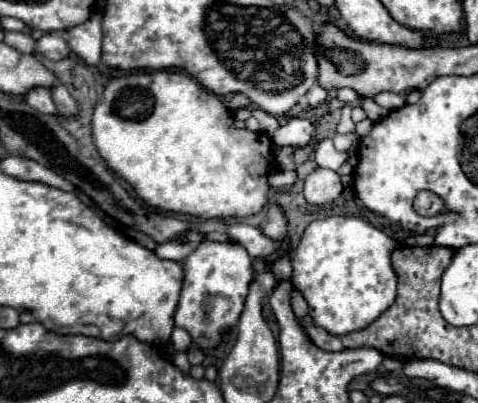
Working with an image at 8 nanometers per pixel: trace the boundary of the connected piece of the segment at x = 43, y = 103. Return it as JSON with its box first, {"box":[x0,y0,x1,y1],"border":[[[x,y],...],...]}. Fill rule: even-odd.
{"box":[24,87,58,115],"border":[[[34,87],[34,89],[30,89],[24,99],[36,111],[44,111],[46,115],[56,115],[58,113],[56,105],[54,105],[54,101],[50,97],[50,91],[46,87]]]}

